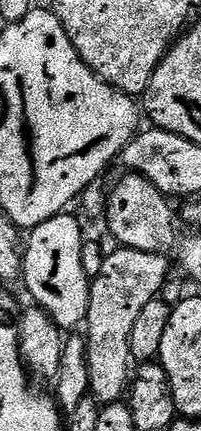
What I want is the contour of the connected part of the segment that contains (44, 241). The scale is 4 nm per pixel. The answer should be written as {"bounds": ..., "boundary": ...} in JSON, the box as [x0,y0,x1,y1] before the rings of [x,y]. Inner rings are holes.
{"bounds":[21,212,91,332],"boundary":[[[70,212],[57,214],[52,220],[44,220],[36,229],[29,231],[30,238],[24,242],[24,253],[21,255],[21,277],[26,278],[26,290],[34,297],[33,305],[43,310],[62,332],[74,332],[86,321],[90,303],[91,279],[84,272],[82,259],[82,226],[70,215]]]}

